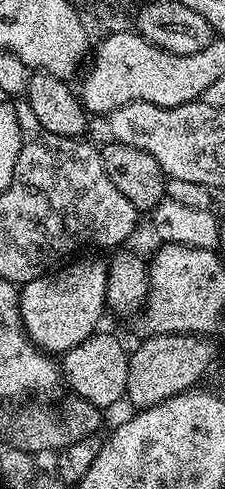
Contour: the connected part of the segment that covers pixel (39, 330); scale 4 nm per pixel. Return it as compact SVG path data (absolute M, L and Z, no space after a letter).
M80 258L20 287L21 322L37 349L50 356L66 354L75 344L83 344L83 340L100 327L97 325L101 322L101 313L107 310L105 293L109 271L106 263L97 258Z

